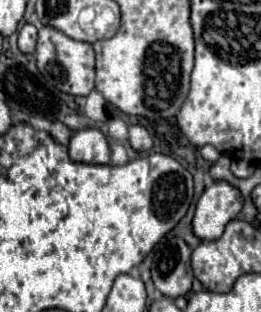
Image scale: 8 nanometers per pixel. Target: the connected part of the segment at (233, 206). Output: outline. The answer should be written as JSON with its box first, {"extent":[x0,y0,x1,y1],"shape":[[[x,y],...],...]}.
{"extent":[193,182,243,240],"shape":[[[213,182],[197,200],[193,232],[199,240],[217,240],[225,226],[237,218],[243,208],[243,196],[227,182]]]}

